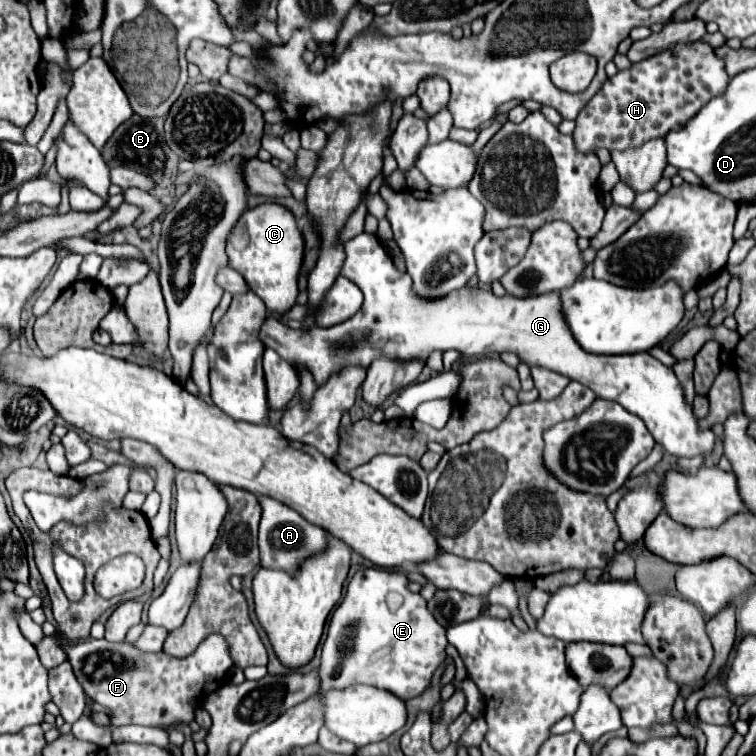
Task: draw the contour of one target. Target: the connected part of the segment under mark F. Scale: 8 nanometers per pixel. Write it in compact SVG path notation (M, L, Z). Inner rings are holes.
M217 634L209 636L207 640L201 642L201 646L187 658L175 658L161 652L155 654L145 654L139 648L125 644L125 642L107 642L107 640L67 640L57 636L57 644L65 650L67 662L73 666L73 674L77 676L79 684L83 686L85 694L105 706L109 714L109 726L107 734L111 736L111 728L119 728L125 724L141 724L141 726L151 726L151 728L161 728L169 730L173 726L189 726L195 720L195 706L193 702L203 694L203 698L223 684L229 682L229 672L233 668L233 660L229 658L229 648L227 642Z

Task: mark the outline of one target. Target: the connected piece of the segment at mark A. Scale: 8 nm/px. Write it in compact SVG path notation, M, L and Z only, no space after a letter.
M257 496L261 506L263 506L263 516L259 524L259 552L261 552L261 568L273 568L273 570L283 570L287 574L295 574L299 566L315 556L321 554L327 546L327 532L317 528L315 524L309 524L301 514L291 510L289 506L267 498L267 496Z

